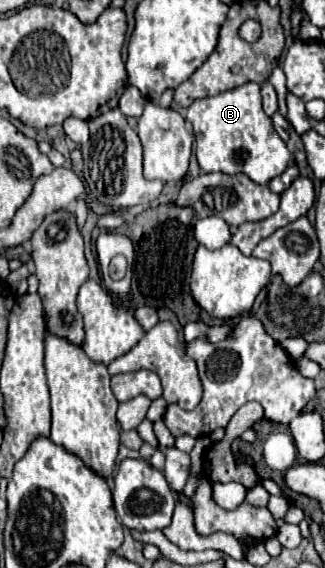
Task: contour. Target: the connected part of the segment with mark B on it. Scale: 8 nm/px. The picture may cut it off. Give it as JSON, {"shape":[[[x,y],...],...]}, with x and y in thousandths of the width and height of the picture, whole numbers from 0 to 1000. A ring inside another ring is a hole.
{"shape":[[[751,146],[658,171],[597,178],[572,192],[572,210],[597,224],[603,276],[628,305],[751,305],[782,322],[818,326],[837,312],[855,312],[898,280],[880,252],[849,234],[837,210],[806,192],[806,167],[794,146]]]}

